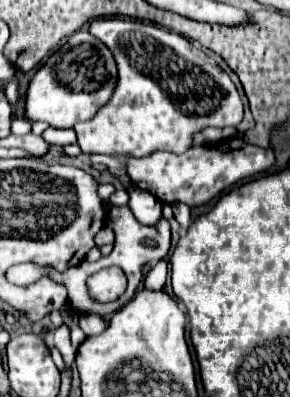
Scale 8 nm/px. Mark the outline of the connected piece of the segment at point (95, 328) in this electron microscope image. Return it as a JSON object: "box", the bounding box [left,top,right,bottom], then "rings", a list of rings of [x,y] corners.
{"box":[80,315,108,337],"rings":[[[86,315],[86,317],[80,321],[80,329],[84,331],[86,337],[100,335],[106,327],[108,327],[108,323],[106,323],[102,317],[96,317],[96,315]]]}

